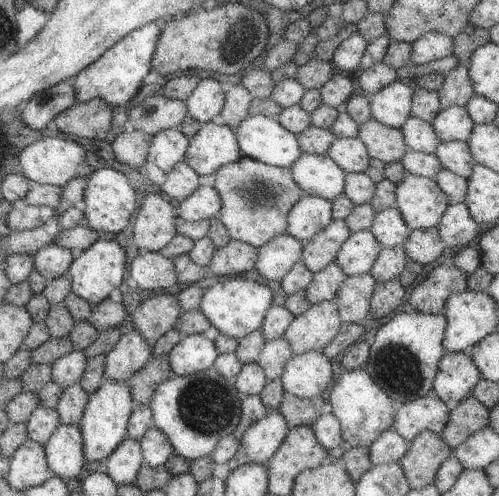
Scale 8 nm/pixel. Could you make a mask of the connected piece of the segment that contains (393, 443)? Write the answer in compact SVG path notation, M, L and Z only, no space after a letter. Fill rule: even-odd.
M389 427L368 444L368 459L372 465L398 462L409 445L410 441L401 438Z

